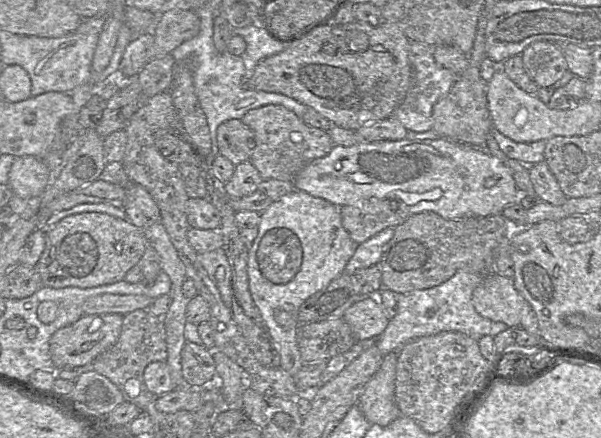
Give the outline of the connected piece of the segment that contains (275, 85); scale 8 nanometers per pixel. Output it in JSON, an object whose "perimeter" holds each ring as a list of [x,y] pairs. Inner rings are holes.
{"perimeter":[[[353,21],[347,24],[335,24],[331,22],[330,24],[316,28],[315,30],[308,33],[301,39],[287,45],[287,47],[280,53],[261,60],[256,65],[254,70],[248,73],[247,90],[283,94],[287,97],[290,97],[300,102],[301,104],[306,105],[309,108],[313,108],[323,117],[325,117],[330,122],[331,125],[356,131],[359,128],[366,126],[370,123],[391,117],[395,109],[403,102],[412,83],[412,67],[409,59],[410,43],[411,43],[410,40],[405,36],[402,30],[400,30],[396,25],[385,21],[383,21],[378,26],[372,26],[368,23],[358,22],[358,21]],[[352,31],[361,31],[367,34],[369,38],[369,44],[366,50],[361,52],[351,52],[349,50],[348,48],[349,45],[347,44],[345,37],[349,32]]]}

